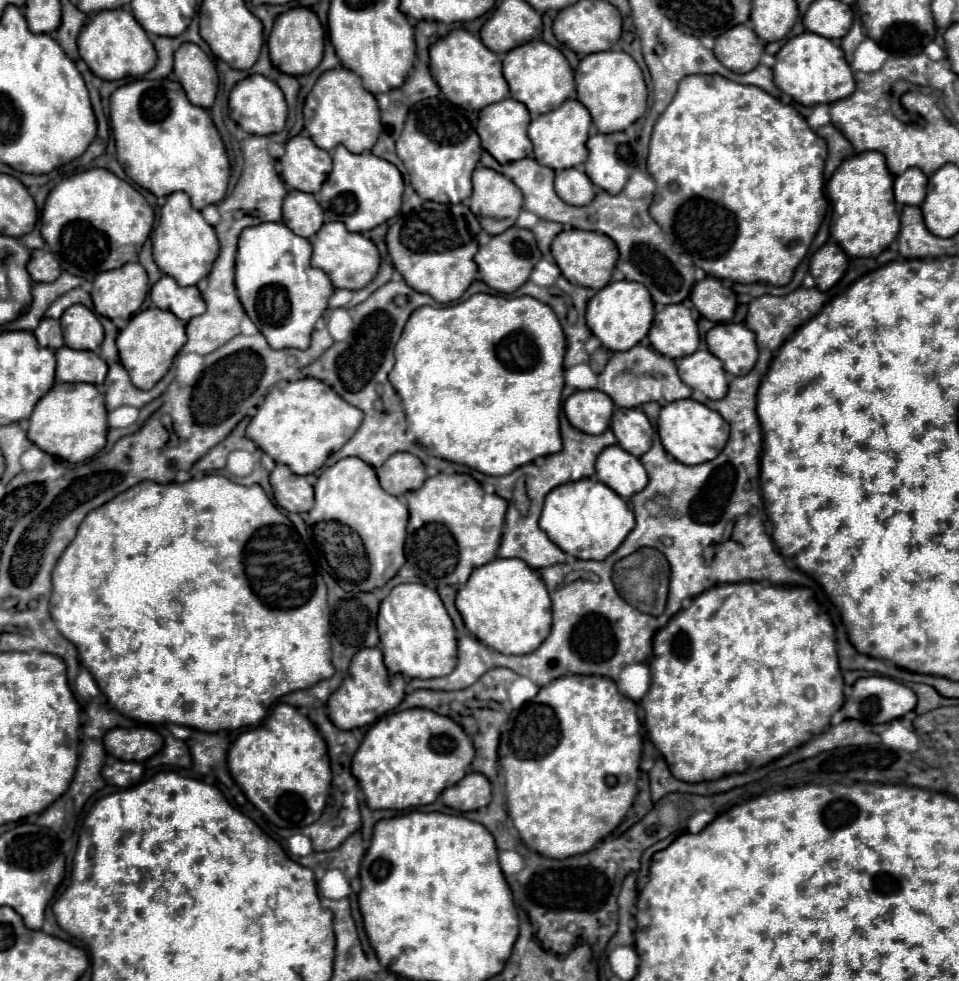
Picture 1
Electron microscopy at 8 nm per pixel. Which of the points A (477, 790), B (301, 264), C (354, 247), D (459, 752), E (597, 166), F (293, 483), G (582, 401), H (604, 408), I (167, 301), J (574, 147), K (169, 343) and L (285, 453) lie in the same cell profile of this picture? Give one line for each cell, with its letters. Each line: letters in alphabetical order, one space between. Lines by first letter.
A
B
C
D
E
F
G H
I
J
K
L

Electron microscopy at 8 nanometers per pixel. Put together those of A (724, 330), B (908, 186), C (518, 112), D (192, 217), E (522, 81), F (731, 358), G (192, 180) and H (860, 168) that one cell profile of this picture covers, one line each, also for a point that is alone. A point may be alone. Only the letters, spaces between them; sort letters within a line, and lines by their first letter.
A F
B
C
D
E
G
H

